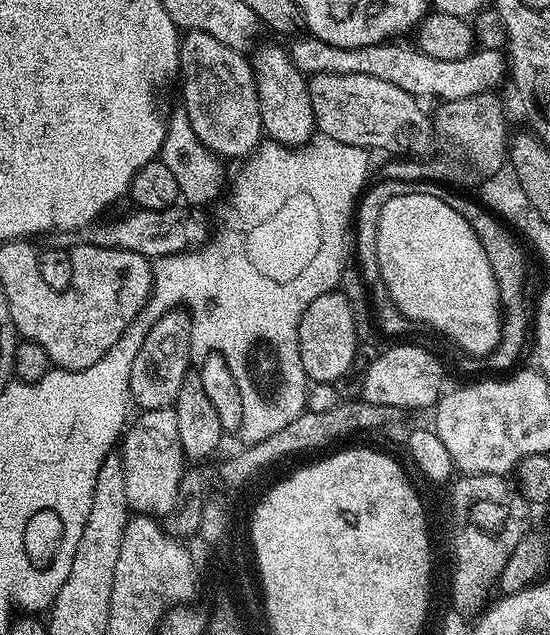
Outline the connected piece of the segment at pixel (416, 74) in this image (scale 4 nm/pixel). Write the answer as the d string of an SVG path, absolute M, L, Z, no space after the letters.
M308 34L303 38L291 41L290 55L294 66L309 77L323 72L330 74L370 74L370 78L382 78L382 82L394 82L398 90L406 90L411 96L425 98L429 96L435 102L470 98L479 92L489 92L497 89L498 84L506 80L510 69L505 53L496 48L474 50L466 58L443 60L430 58L430 54L422 54L419 48L400 44L404 42L385 42L358 46L357 48L343 48L330 46L330 42L322 42L315 36Z

